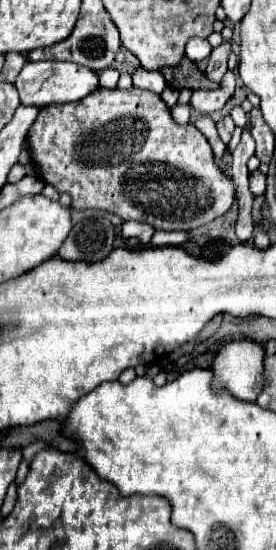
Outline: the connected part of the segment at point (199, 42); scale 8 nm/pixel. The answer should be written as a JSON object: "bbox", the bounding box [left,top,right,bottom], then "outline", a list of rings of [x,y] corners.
{"bbox":[186,38,212,62],"outline":[[[190,38],[186,44],[186,56],[194,62],[208,58],[210,52],[212,52],[212,46],[208,44],[206,38]]]}

